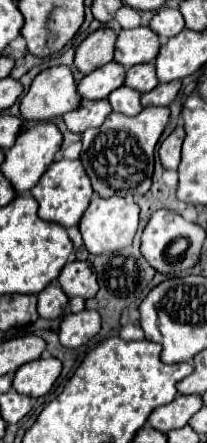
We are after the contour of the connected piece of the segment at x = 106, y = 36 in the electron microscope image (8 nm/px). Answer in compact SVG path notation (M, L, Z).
M99 27L89 33L75 51L75 67L81 73L91 73L109 61L113 61L113 47L117 41L117 33L111 27Z

